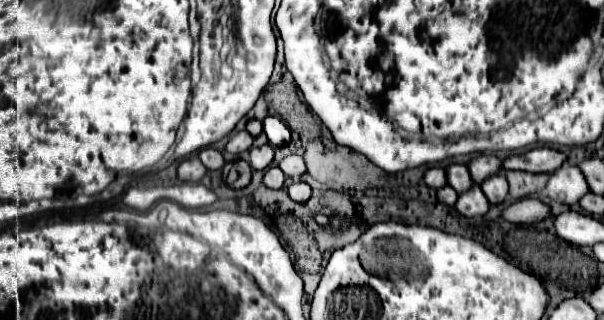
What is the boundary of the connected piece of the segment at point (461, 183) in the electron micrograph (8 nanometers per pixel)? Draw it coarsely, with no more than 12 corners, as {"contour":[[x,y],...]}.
{"contour":[[466,165],[446,169],[448,183],[464,193],[474,185]]}

